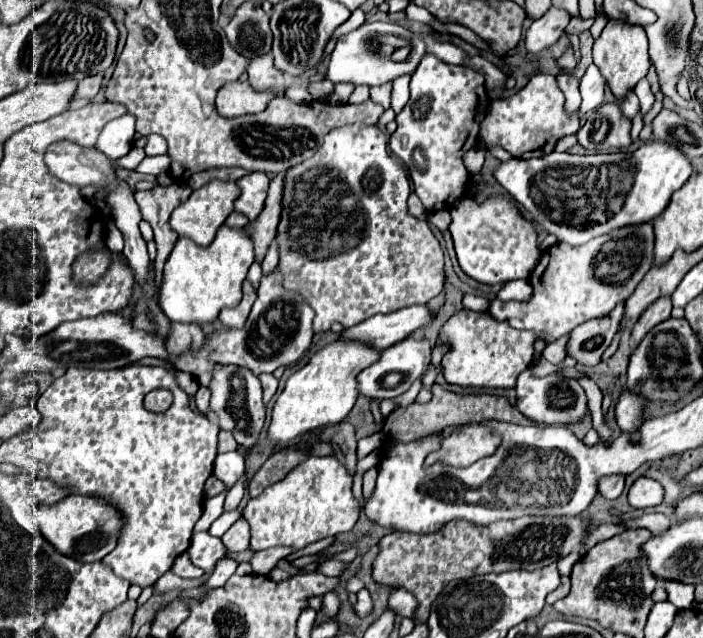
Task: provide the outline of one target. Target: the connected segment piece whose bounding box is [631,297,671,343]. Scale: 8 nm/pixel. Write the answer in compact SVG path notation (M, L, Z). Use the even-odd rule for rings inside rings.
M659 297L657 301L653 301L639 317L639 321L633 327L631 337L635 339L635 343L639 343L655 325L659 325L661 321L665 321L671 315L671 297Z

